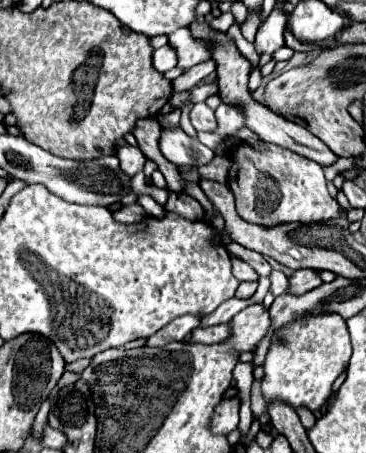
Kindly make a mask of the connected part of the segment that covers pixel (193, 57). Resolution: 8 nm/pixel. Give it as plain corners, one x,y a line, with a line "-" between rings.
187,28
177,30
175,34
169,34
169,46
177,52
177,68
189,70
191,66
209,60
209,52
205,52
205,44
197,44
193,36
189,36

